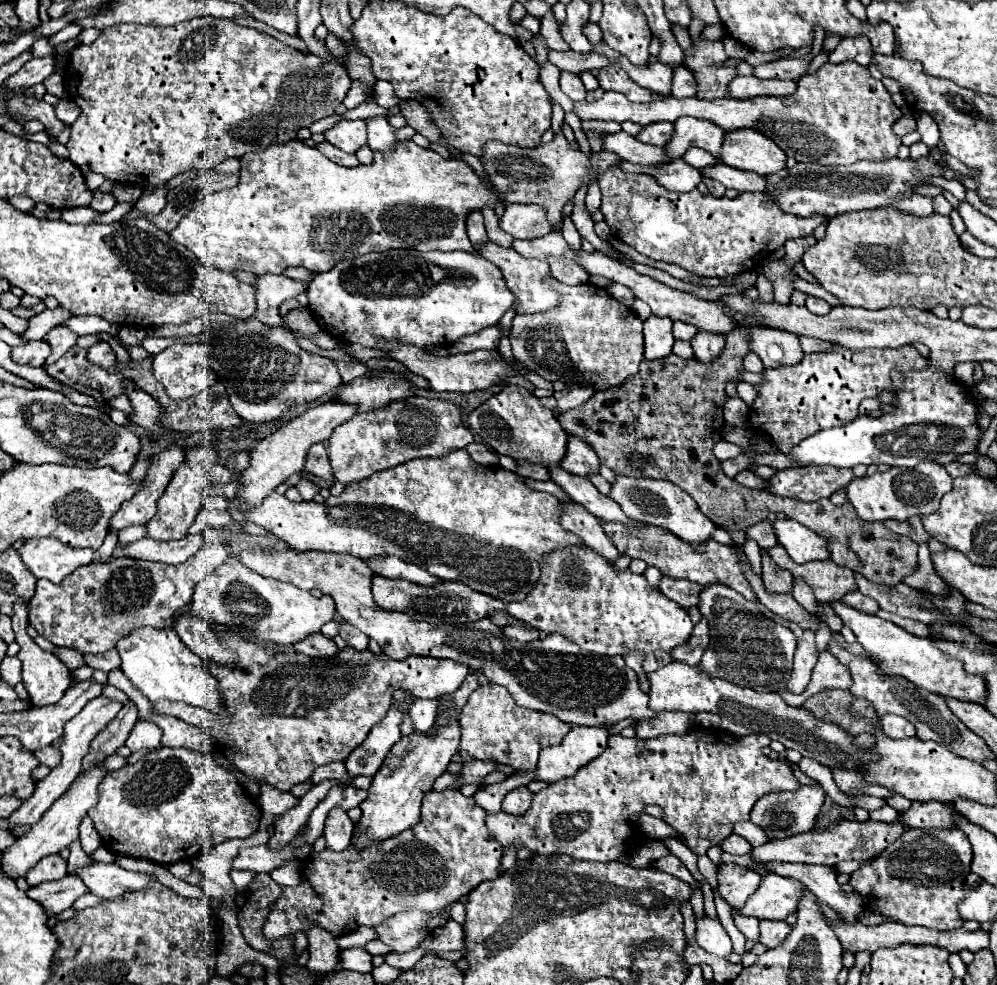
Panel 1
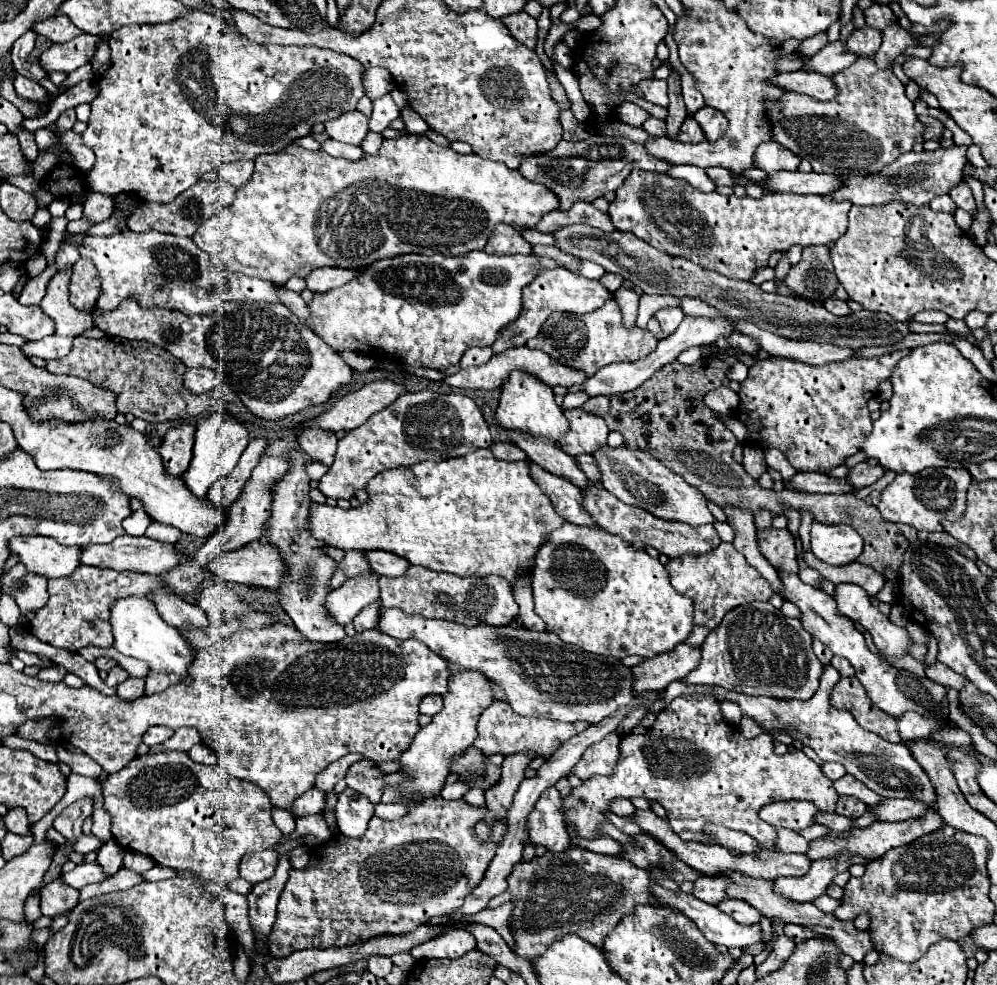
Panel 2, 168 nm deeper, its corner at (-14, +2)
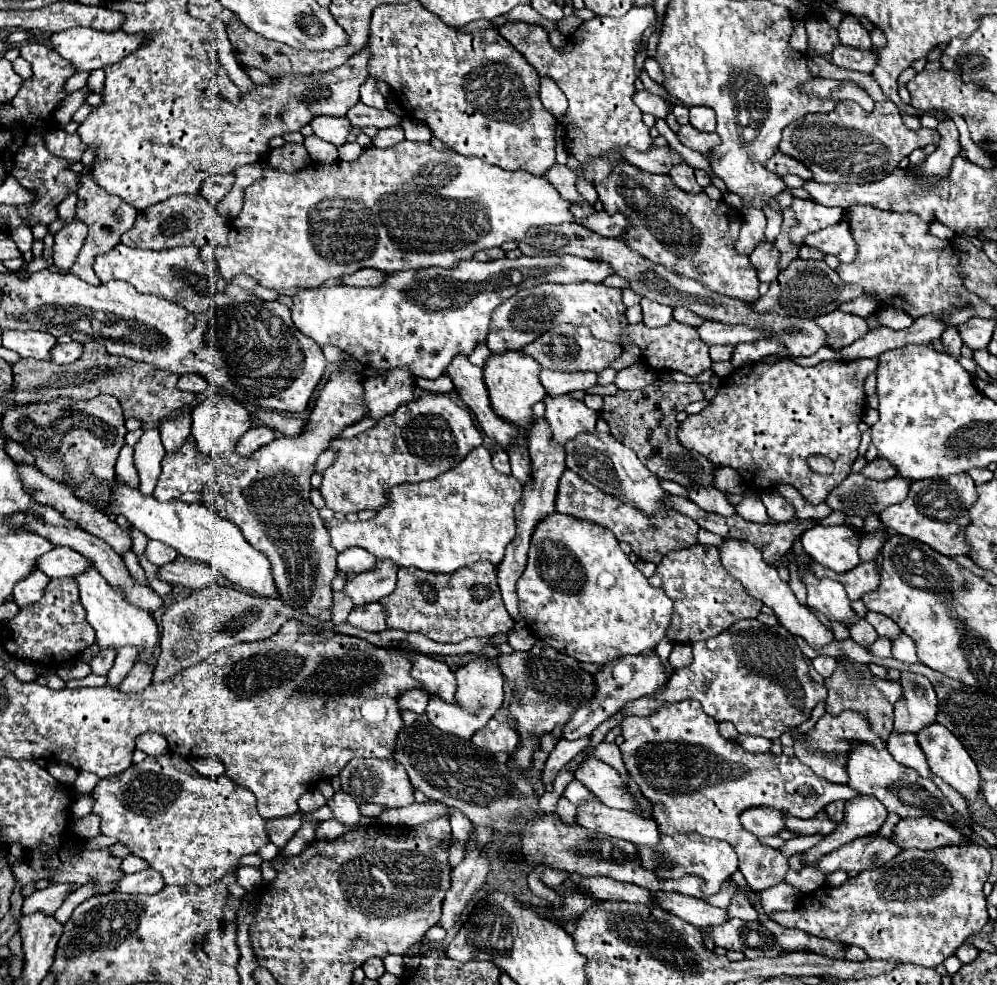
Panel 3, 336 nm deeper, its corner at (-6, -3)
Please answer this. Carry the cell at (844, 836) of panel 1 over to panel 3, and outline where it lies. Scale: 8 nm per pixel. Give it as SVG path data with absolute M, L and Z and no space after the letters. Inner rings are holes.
M930 817L900 819L900 823L894 827L894 835L894 843L898 843L902 849L938 849L948 845L966 845L970 841L962 837L958 827L950 827L950 823Z

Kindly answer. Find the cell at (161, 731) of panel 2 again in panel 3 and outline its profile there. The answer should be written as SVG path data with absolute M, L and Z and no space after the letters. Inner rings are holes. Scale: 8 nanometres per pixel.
M142 733L136 739L136 749L144 751L146 755L164 755L168 749L166 739L160 733Z

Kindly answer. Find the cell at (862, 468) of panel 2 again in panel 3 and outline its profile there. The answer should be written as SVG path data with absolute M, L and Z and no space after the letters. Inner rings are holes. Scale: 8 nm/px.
M876 457L874 461L870 461L862 473L870 479L876 479L876 481L882 481L882 479L890 479L894 477L898 471L894 471L894 465L888 461L888 459L882 459L882 457Z

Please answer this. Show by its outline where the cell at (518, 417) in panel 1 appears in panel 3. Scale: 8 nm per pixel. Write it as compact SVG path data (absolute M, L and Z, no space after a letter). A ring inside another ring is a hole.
M506 351L502 355L490 355L484 363L484 383L486 389L490 393L490 401L492 401L492 409L496 411L496 415L500 415L504 421L516 425L516 427L526 427L530 429L532 421L534 421L534 413L532 413L532 405L542 401L542 397L546 395L540 379L538 379L538 371L540 371L540 363L536 363L532 357L524 355L522 351Z

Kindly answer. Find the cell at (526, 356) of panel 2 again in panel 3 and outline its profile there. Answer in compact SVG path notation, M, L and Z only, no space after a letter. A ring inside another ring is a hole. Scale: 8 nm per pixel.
M542 369L542 373L540 373L540 381L542 381L548 395L566 395L566 393L572 393L576 389L588 391L590 387L596 385L596 379L598 379L598 375L590 373L590 371L560 373L560 371Z

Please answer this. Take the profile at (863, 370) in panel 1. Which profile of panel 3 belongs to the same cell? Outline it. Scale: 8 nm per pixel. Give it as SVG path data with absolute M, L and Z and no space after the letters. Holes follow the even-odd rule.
M860 359L856 363L822 361L814 367L800 367L794 361L780 361L776 365L752 363L740 367L726 377L708 407L696 415L688 415L686 421L680 423L678 441L682 441L686 449L704 455L714 467L732 467L740 475L748 475L750 479L744 479L748 489L776 489L778 485L792 485L808 503L824 503L826 495L838 487L846 475L850 475L858 457L858 423L866 403L864 379L874 373L876 367L878 359ZM810 455L828 457L834 463L834 471L830 475L812 471L806 463Z

